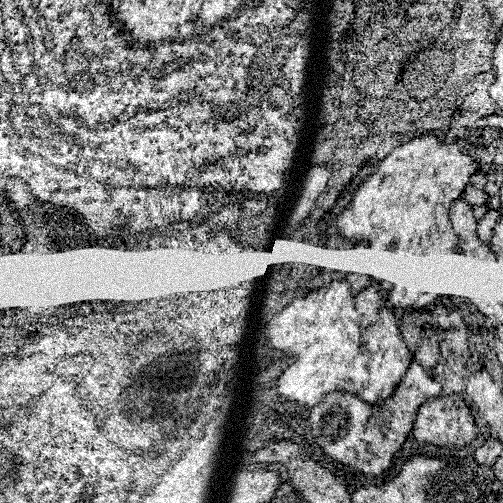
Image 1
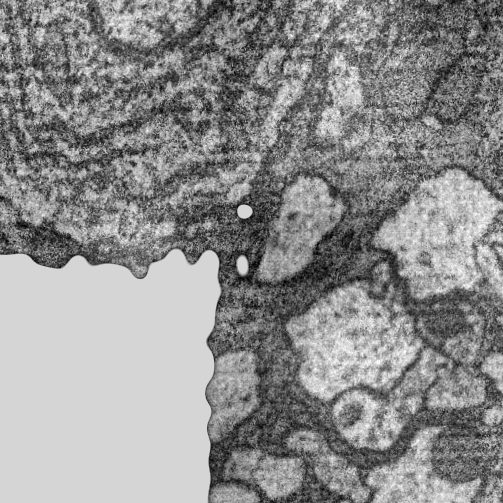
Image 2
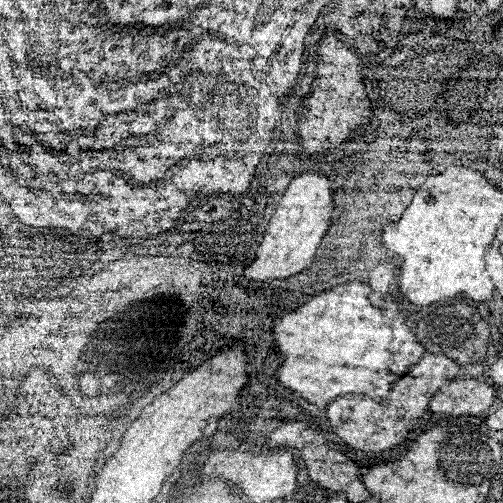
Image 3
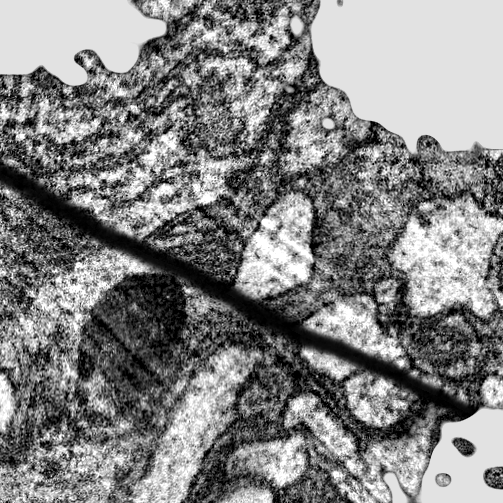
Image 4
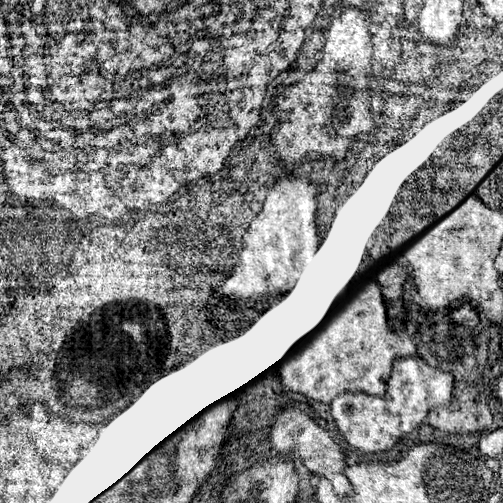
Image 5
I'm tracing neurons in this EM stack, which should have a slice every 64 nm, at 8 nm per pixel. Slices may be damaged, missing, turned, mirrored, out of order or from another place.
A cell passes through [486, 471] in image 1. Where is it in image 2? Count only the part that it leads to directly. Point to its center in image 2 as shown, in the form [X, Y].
[433, 484]

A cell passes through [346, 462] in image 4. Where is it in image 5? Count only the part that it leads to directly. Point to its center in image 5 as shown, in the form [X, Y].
[290, 431]

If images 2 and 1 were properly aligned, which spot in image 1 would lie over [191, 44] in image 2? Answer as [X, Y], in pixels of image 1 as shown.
[219, 27]

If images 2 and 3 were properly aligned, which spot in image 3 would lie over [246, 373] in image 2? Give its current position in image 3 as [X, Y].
[240, 366]

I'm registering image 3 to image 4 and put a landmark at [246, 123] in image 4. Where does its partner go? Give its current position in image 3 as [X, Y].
[256, 107]

